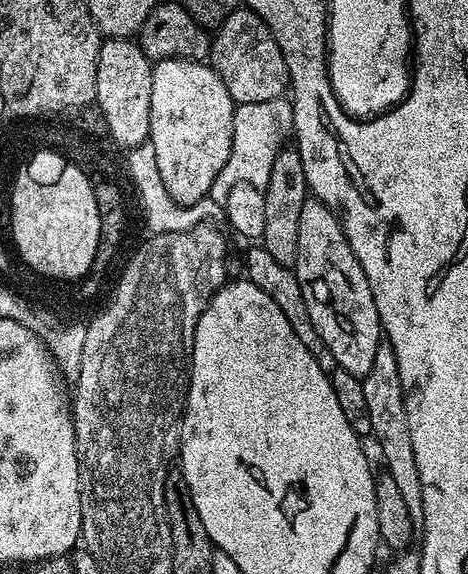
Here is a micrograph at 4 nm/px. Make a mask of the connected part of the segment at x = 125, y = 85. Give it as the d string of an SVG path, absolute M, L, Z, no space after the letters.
M106 38L101 44L100 96L105 107L108 124L116 139L122 144L137 143L138 139L149 138L151 125L151 77L153 63L143 53L140 42L132 38Z

